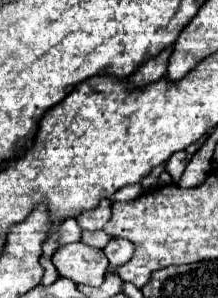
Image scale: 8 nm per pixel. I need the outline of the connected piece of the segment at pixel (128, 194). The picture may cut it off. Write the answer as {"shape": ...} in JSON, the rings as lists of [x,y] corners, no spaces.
{"shape":[[[130,184],[130,186],[124,186],[124,188],[120,188],[114,196],[112,196],[112,200],[134,200],[134,198],[138,198],[142,194],[142,186],[140,184]]]}

